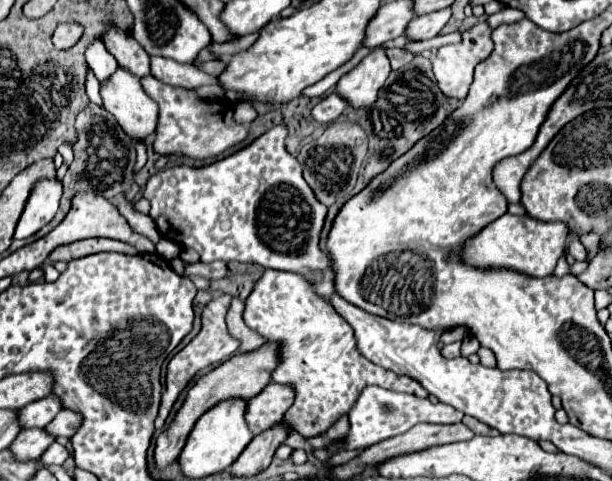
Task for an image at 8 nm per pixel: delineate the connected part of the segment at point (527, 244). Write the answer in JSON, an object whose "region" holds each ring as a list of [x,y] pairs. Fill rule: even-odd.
{"region":[[[503,214],[489,226],[485,226],[479,234],[467,238],[463,244],[461,260],[469,266],[489,270],[489,268],[507,268],[527,276],[549,276],[565,250],[567,240],[571,238],[567,226],[563,222],[539,222],[531,216],[513,216]]]}

